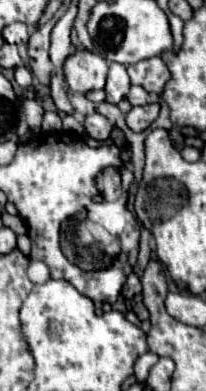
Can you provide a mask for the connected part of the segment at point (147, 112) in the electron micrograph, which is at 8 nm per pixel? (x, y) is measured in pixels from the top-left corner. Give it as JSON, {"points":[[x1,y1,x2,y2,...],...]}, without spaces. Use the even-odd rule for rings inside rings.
{"points":[[148,104,148,106,132,108,132,110,126,114,128,128,134,130,134,132,142,132,142,130,146,130,146,128,158,118,158,110,160,110,158,104]]}

